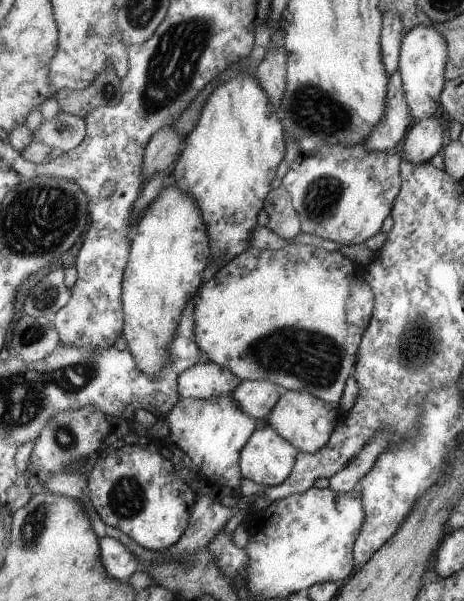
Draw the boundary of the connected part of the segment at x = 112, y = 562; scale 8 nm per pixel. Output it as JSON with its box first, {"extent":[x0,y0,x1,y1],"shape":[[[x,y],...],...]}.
{"extent":[100,537,141,582],"shape":[[[102,537],[100,544],[101,560],[106,572],[121,581],[128,582],[129,577],[141,564],[136,555],[116,538]]]}

